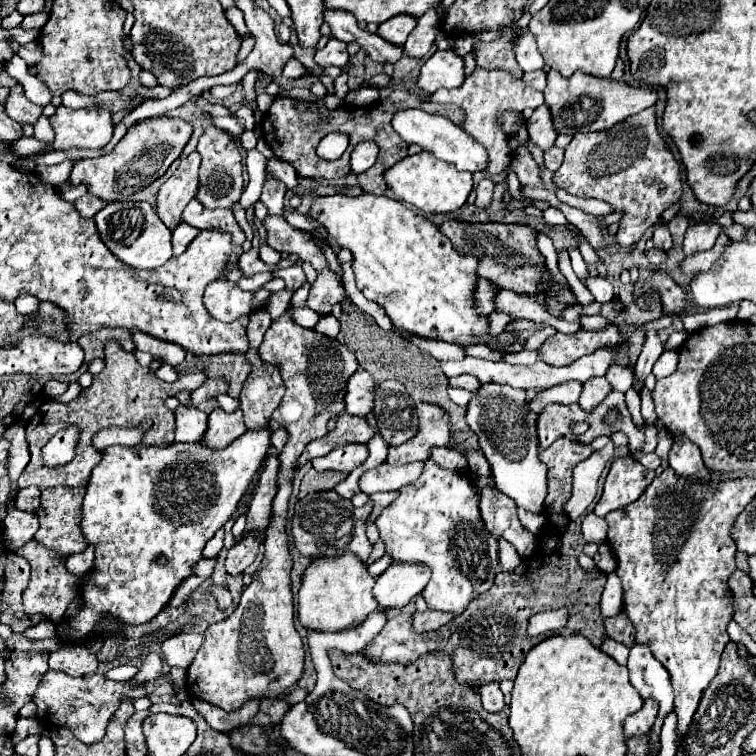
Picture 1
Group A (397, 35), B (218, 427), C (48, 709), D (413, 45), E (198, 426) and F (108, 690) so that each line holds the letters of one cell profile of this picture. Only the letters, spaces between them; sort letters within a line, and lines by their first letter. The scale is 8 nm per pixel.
A
B
C F
D
E

